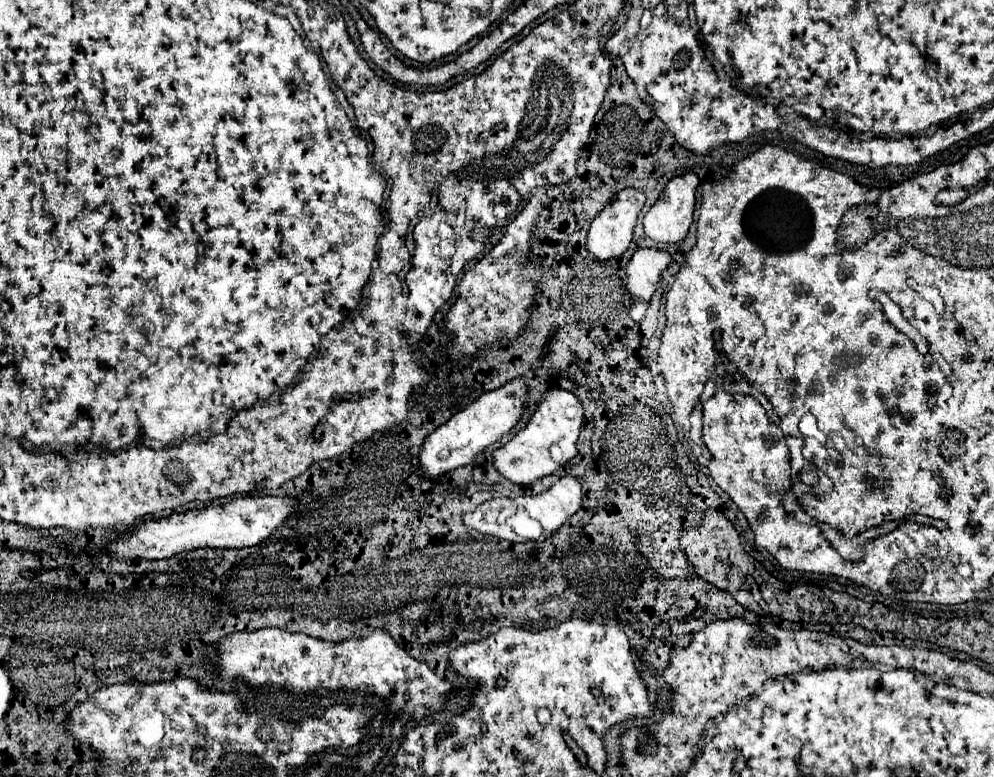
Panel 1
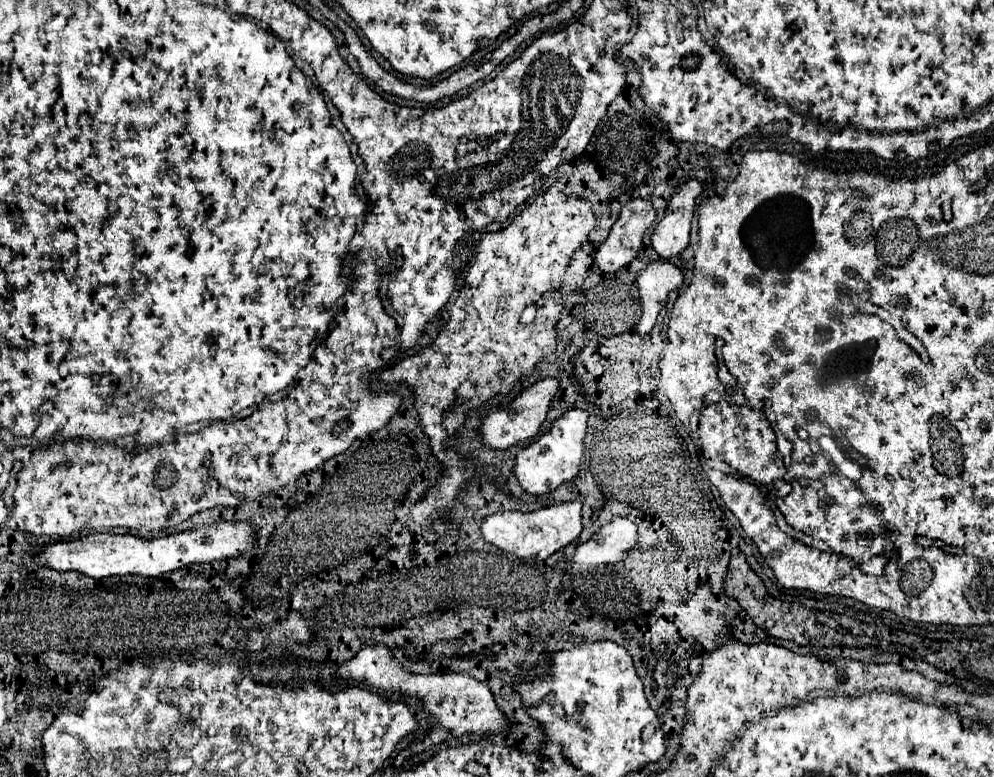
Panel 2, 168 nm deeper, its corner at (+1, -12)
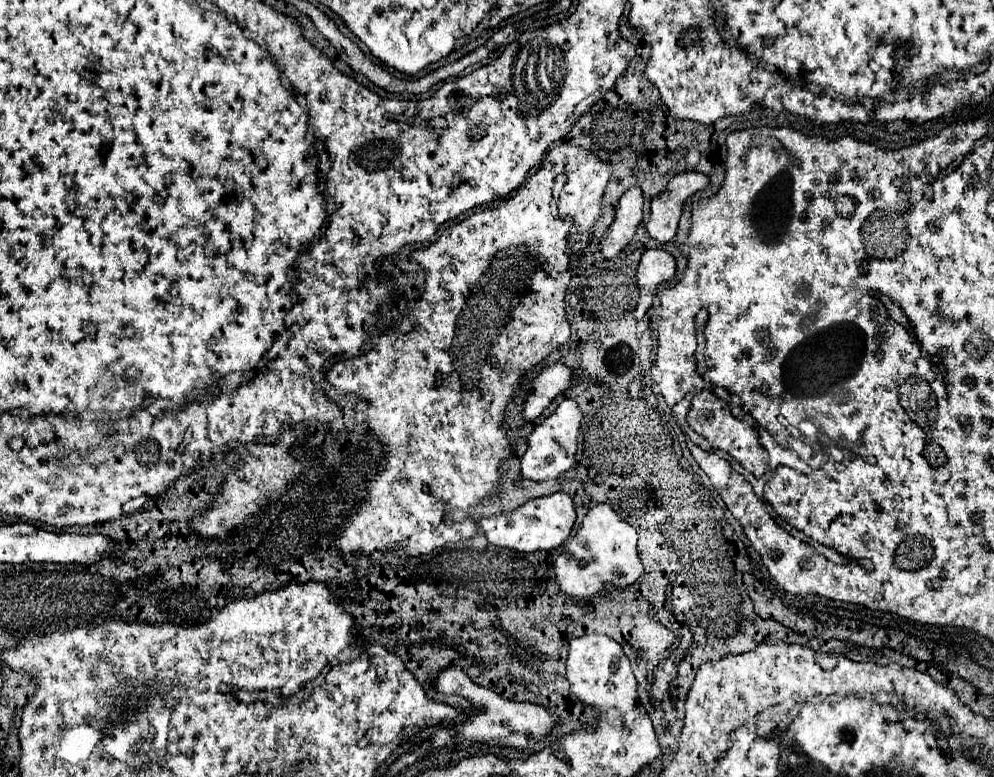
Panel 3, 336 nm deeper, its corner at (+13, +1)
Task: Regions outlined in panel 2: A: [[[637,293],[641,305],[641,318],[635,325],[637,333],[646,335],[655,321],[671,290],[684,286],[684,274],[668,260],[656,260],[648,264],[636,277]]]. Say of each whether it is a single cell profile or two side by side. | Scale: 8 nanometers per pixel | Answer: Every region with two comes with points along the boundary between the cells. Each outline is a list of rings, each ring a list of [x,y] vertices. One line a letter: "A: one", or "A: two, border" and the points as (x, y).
A: one

